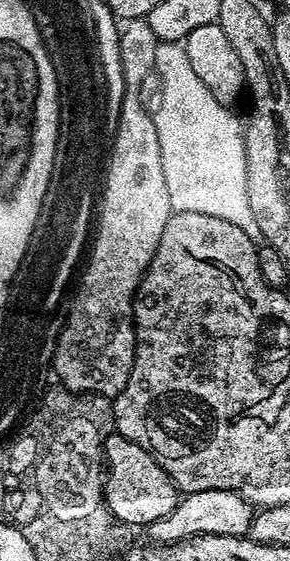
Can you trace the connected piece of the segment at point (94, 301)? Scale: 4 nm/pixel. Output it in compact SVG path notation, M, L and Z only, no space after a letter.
M146 18L128 19L122 24L119 52L125 77L125 93L121 101L121 117L114 124L114 128L119 131L119 139L115 163L111 167L110 183L107 184L106 202L100 213L103 220L94 228L93 242L89 247L91 256L86 256L87 268L83 271L79 292L76 293L71 307L65 311L65 318L59 327L59 340L56 338L53 343L53 356L58 360L59 374L67 377L71 387L77 388L81 395L114 397L121 393L121 389L125 389L135 360L135 295L157 251L157 245L161 245L161 233L165 233L165 225L169 225L173 214L169 189L165 186L165 169L161 165L161 141L157 137L155 117L154 114L143 114L144 106L140 106L140 100L145 96L143 82L146 81L147 74L155 71L159 42L161 40L155 36Z

